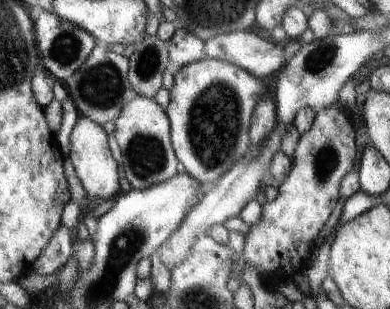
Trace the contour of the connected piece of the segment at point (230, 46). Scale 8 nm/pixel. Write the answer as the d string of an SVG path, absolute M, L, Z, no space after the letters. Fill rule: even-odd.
M251 30L222 33L206 39L205 56L234 63L258 78L282 71L286 63L284 44L268 41Z

